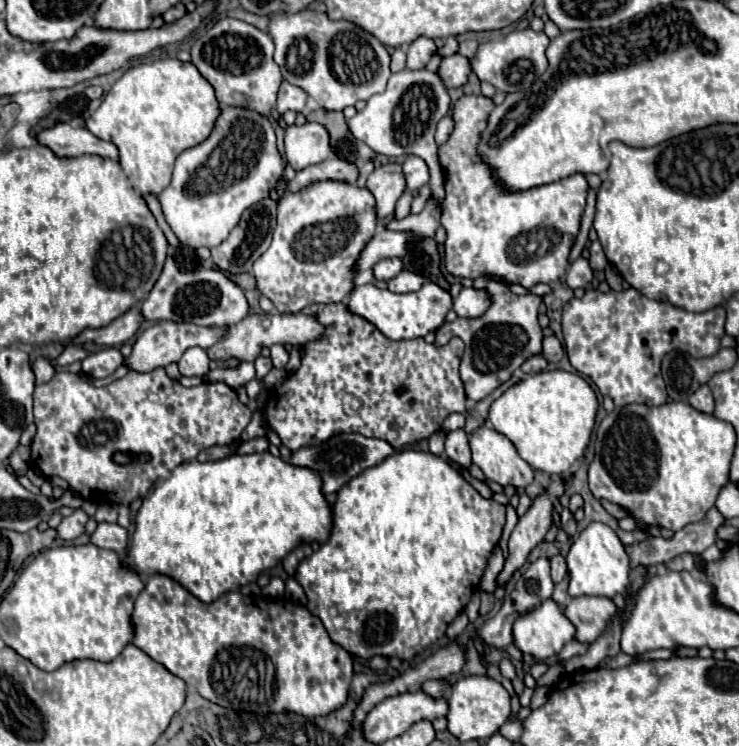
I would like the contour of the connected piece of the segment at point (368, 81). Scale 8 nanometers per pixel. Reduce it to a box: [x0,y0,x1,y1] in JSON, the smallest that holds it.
[268,9,390,111]

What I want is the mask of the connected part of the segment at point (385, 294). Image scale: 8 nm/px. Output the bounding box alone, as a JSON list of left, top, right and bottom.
[344,283,452,341]

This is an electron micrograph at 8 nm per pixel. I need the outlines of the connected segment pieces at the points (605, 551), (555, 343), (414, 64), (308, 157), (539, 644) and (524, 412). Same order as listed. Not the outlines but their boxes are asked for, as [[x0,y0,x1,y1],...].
[[568,523,630,599],[542,335,564,363],[406,37,436,71],[284,123,330,171],[512,599,574,661],[488,371,598,475]]

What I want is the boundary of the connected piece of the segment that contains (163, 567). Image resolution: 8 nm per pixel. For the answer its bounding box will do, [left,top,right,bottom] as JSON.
[122,451,332,603]

